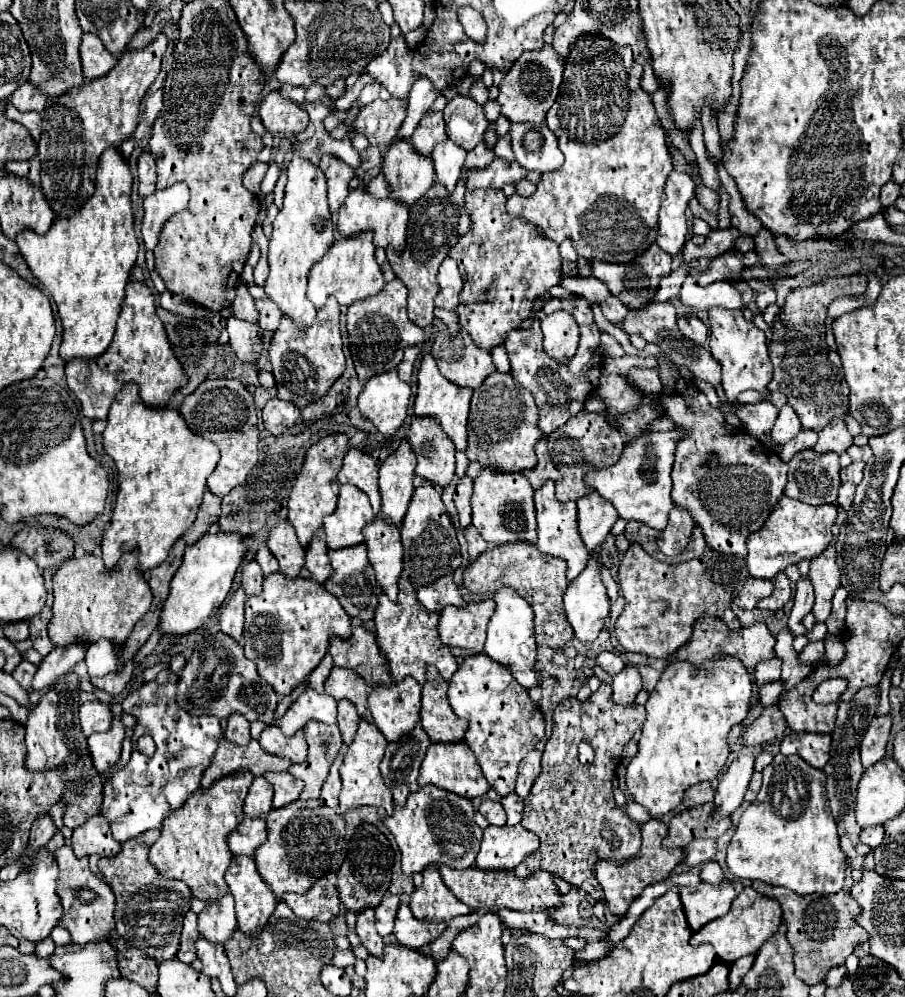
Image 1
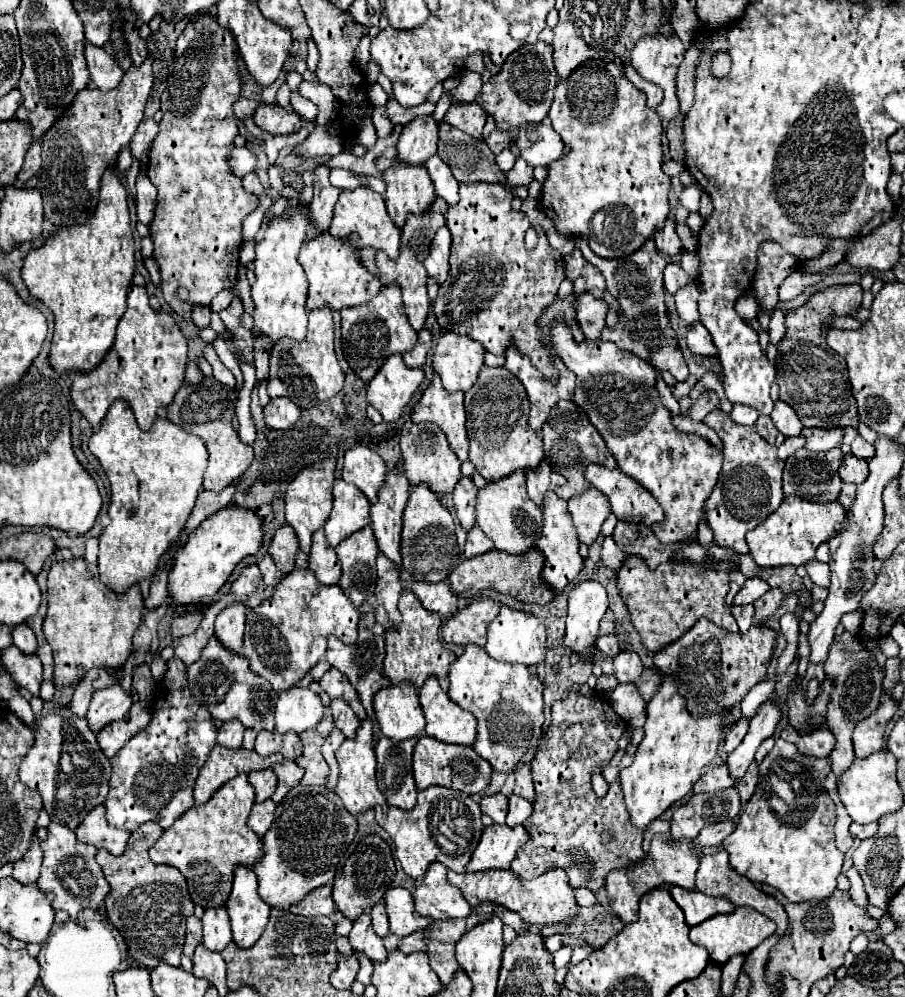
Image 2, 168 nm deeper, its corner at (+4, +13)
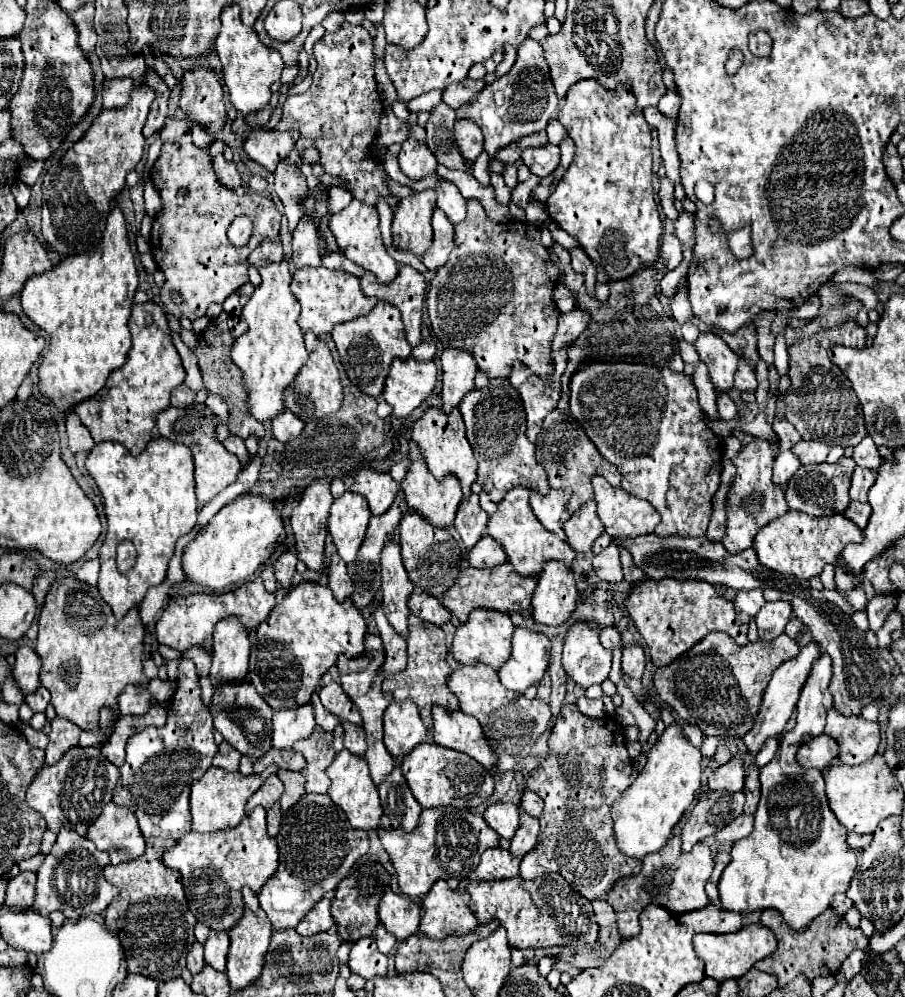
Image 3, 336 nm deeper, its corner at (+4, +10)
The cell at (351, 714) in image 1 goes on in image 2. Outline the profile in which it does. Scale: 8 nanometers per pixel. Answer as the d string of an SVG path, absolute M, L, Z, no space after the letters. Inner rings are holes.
M331 700L331 714L335 720L335 726L347 736L353 738L357 728L359 728L359 718L355 716L355 712L349 708L349 704L345 704L345 700Z

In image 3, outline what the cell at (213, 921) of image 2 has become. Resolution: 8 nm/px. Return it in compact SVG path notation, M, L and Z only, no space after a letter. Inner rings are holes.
M211 931L205 941L205 963L217 971L225 971L225 957L229 949L229 935L225 931Z

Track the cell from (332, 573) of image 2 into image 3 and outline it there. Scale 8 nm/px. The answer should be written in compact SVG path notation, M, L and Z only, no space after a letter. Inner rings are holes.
M333 553L329 573L327 573L327 587L333 591L333 597L337 597L339 601L349 599L349 595L353 593L353 583L347 575L345 565L347 563L337 553Z

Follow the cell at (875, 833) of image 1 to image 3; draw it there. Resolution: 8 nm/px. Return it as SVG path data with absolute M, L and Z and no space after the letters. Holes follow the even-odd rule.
M849 833L847 835L847 845L849 847L853 847L853 849L863 849L863 847L867 847L869 843L871 843L871 833L867 833L867 835L859 835L859 833Z

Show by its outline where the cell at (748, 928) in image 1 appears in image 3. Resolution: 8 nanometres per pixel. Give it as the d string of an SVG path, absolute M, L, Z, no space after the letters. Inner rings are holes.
M753 923L753 925L745 925L741 931L735 933L723 933L723 935L697 933L693 937L693 947L695 953L705 961L705 975L717 981L725 981L725 979L739 979L759 959L765 959L769 953L773 953L777 949L777 937L769 927L761 923Z

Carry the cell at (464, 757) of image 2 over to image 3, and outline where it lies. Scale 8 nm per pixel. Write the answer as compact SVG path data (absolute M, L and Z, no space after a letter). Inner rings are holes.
M435 743L417 745L409 755L405 755L401 767L407 785L411 787L421 807L453 805L471 809L481 805L493 793L493 775L481 763L477 763L473 757L465 753L457 753L453 749L445 749Z

